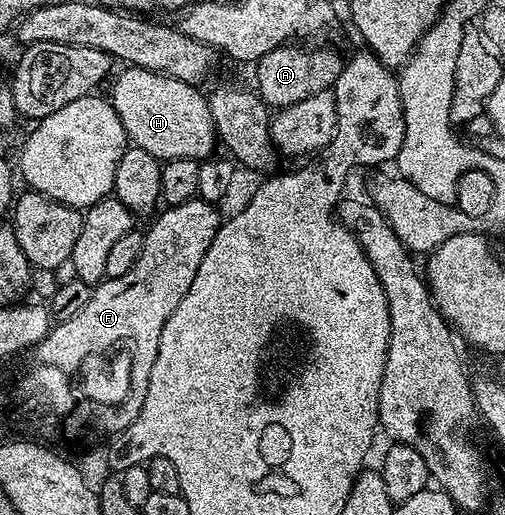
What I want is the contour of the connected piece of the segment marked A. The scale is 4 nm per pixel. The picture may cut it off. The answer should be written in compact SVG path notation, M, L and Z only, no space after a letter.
M297 46L276 48L255 61L255 68L257 68L255 91L270 109L289 108L293 104L303 102L303 98L330 91L341 73L343 56L340 56L335 49L293 47Z

